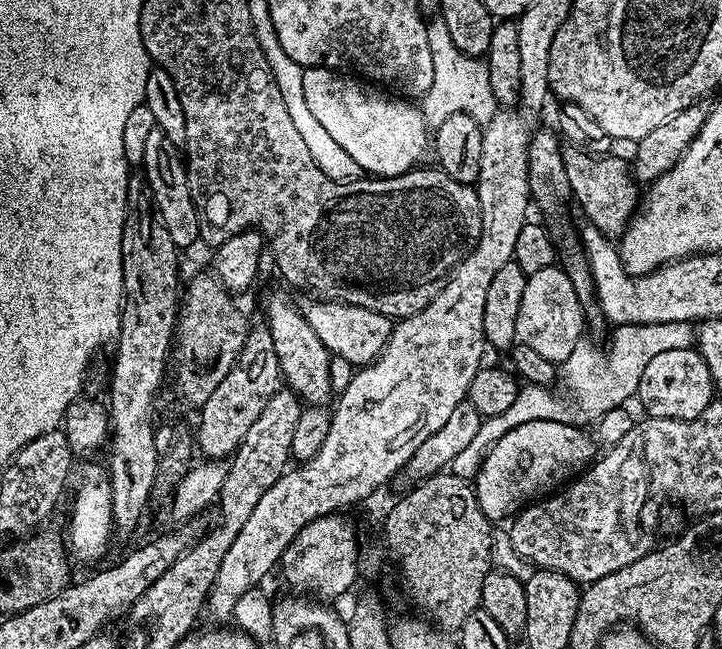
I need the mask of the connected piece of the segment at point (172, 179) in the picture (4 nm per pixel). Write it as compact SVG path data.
M161 128L150 130L146 141L146 158L142 165L142 175L148 180L152 200L160 213L160 221L166 226L166 234L176 243L177 249L184 250L200 240L200 215L196 213L194 198L190 198L188 169L177 145L166 138Z

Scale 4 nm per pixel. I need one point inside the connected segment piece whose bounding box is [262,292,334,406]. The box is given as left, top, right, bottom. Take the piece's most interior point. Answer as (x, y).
(304, 363)

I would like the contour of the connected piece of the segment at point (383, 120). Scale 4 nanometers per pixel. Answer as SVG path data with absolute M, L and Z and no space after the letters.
M305 68L298 79L304 104L308 107L307 115L318 118L330 138L334 138L365 173L376 178L400 176L421 163L420 155L427 144L429 147L430 134L423 111L412 105L415 103L393 98L369 86L363 79L335 68Z

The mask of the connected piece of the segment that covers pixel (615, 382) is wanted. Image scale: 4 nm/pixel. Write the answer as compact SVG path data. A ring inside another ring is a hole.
M691 321L620 324L612 331L614 332L606 356L592 339L582 336L574 344L570 357L561 361L560 378L570 390L566 396L567 401L555 396L551 392L553 390L551 387L525 383L520 389L518 398L514 398L514 403L507 410L481 419L478 432L474 434L474 442L470 442L470 446L466 446L466 450L462 450L462 454L458 454L458 458L452 460L450 465L452 473L463 480L475 481L486 453L510 430L528 422L562 422L564 425L583 429L599 423L606 413L627 405L628 400L639 393L642 373L655 355L664 354L669 350L691 348L698 340L697 329Z

